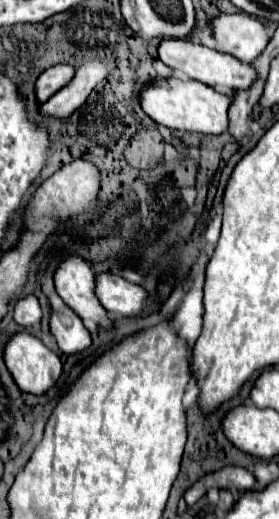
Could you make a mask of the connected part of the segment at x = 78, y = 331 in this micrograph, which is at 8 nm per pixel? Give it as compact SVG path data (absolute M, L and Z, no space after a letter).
M71 309L51 313L51 333L57 339L61 355L79 355L93 343L83 321Z

